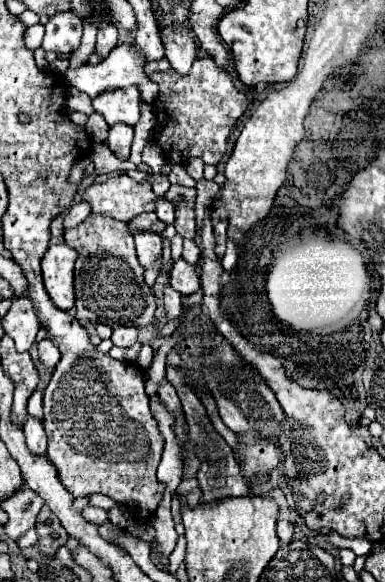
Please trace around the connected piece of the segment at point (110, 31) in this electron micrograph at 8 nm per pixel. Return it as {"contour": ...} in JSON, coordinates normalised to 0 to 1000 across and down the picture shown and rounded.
{"contour":[[[294,43],[257,50],[257,57],[252,57],[252,74],[247,74],[247,91],[252,91],[262,101],[273,101],[273,98],[299,84],[304,64],[309,64],[309,57],[304,57],[304,46],[294,46]]]}

